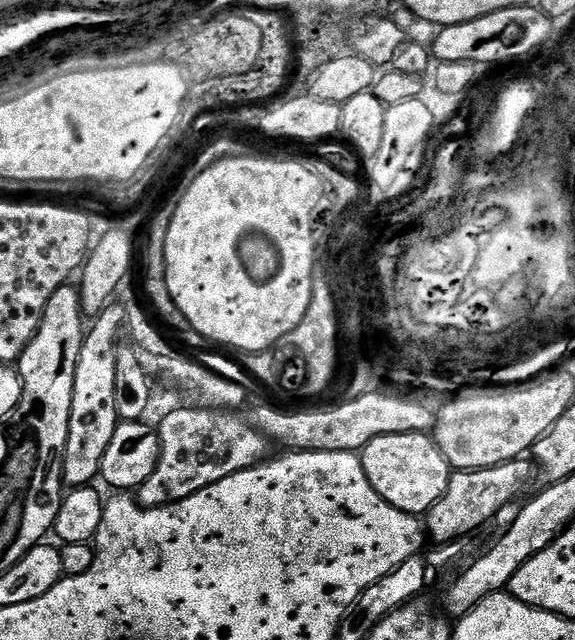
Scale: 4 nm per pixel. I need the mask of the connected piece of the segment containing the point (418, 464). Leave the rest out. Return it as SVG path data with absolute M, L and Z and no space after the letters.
M422 432L406 434L386 434L374 438L362 449L362 459L366 478L370 478L370 486L390 502L398 510L417 518L423 517L446 494L448 480L453 469L442 450L436 445L431 435Z

